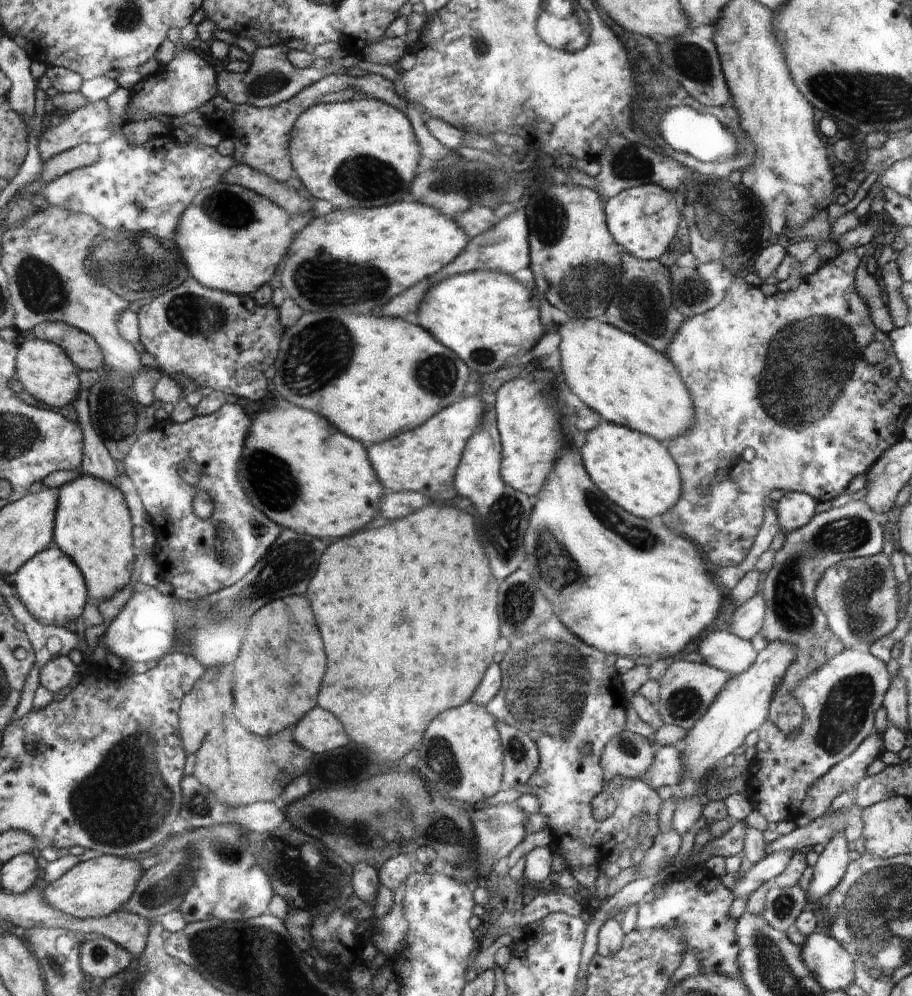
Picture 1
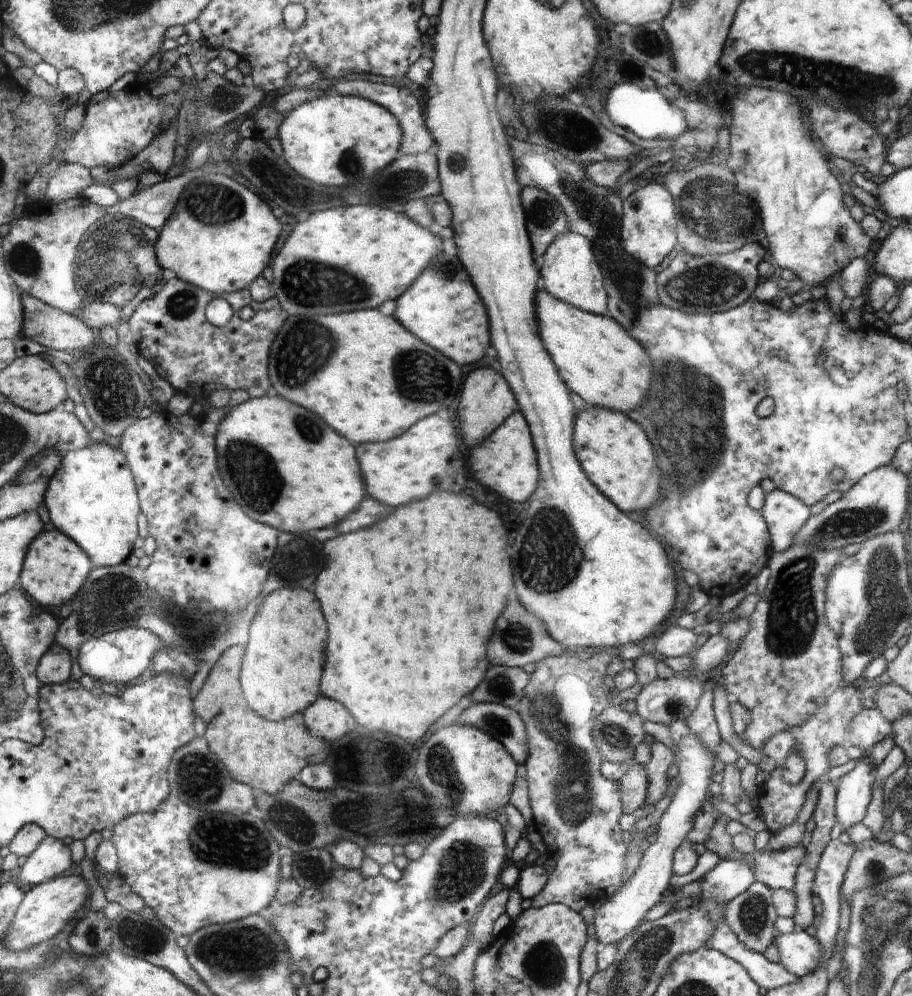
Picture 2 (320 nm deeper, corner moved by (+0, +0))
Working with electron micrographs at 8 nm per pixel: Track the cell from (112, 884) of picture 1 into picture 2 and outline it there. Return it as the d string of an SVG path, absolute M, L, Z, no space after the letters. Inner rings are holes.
M80 874L59 876L36 887L27 888L22 906L10 927L9 944L6 944L6 947L13 951L27 951L39 947L46 940L50 941L50 938L56 936L64 928L64 924L78 912L78 908L86 900L86 894L88 886L80 878Z

